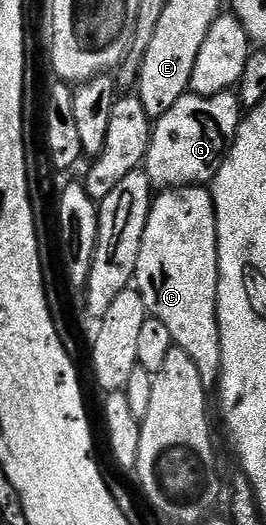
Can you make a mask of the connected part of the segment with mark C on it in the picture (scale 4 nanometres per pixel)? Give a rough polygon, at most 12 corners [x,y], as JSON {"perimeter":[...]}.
{"perimeter":[[206,186],[154,196],[135,287],[220,382],[217,212]]}

